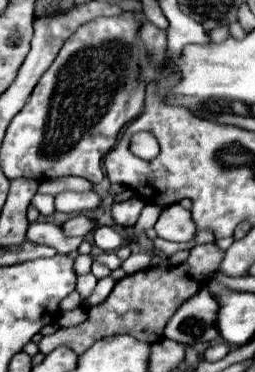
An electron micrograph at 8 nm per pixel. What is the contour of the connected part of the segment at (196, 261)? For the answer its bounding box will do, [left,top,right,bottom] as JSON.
[39,243,223,355]

